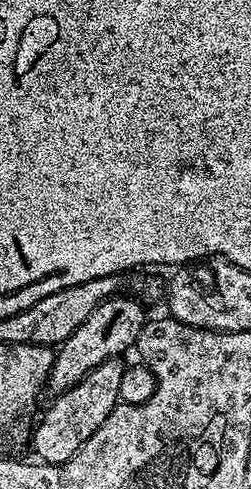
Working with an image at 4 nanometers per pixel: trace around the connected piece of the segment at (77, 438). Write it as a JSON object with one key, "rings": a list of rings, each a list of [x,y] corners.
{"rings":[[[121,359],[105,360],[96,366],[76,386],[66,392],[59,392],[53,398],[50,409],[42,416],[42,421],[34,428],[34,452],[43,464],[63,464],[100,430],[104,418],[112,414],[114,407],[120,403],[120,382],[127,365]]]}

